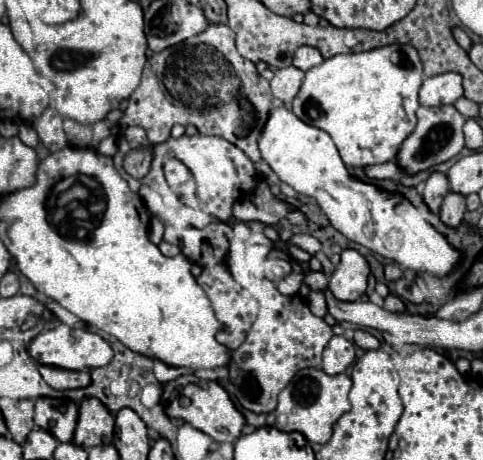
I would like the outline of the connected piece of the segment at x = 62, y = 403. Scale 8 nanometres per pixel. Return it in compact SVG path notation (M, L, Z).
M36 399L36 427L50 431L58 441L72 441L78 407L70 399Z

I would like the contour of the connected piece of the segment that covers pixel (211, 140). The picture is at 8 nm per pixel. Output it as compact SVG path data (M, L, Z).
M124 127L122 133L120 133L120 139L118 139L118 153L114 155L114 165L116 165L116 171L128 181L130 189L132 191L138 191L140 185L148 185L152 187L156 193L160 195L166 195L166 179L164 179L164 171L162 171L162 159L166 153L172 153L176 155L190 171L192 175L196 177L196 197L198 197L198 207L216 217L218 221L228 221L232 217L232 205L238 197L246 195L246 193L252 193L256 183L258 183L258 171L254 167L254 163L236 147L232 145L230 141L222 139L222 137L208 137L208 135L194 135L194 137L188 137L188 135L182 135L178 139L170 137L166 139L164 143L158 143L154 147L156 151L156 165L150 167L150 173L142 179L134 179L130 177L124 169L122 169L122 159L128 151L132 149L140 149L148 143L146 139L146 131L142 127Z

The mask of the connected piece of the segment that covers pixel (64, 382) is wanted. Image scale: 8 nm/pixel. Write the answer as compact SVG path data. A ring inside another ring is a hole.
M38 365L40 375L44 381L54 387L54 389L76 389L76 387L86 387L90 383L88 371L64 371L60 367L44 367Z

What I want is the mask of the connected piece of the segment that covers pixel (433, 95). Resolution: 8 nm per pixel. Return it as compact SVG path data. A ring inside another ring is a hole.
M450 71L444 75L434 75L424 79L420 89L420 103L426 107L438 107L454 103L462 95L464 95L462 75Z

